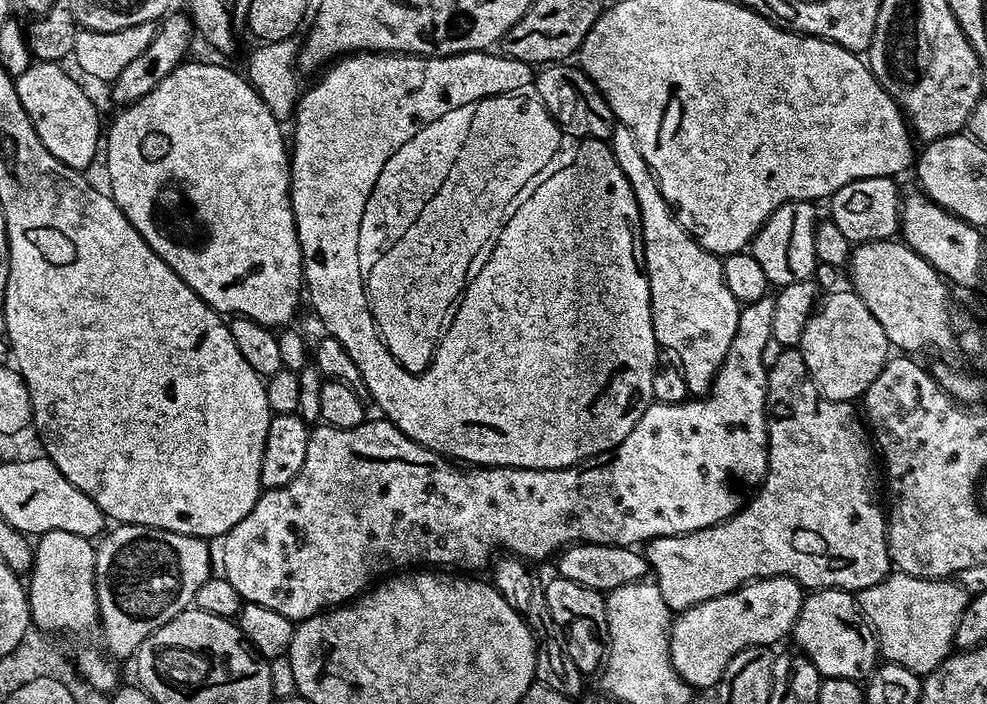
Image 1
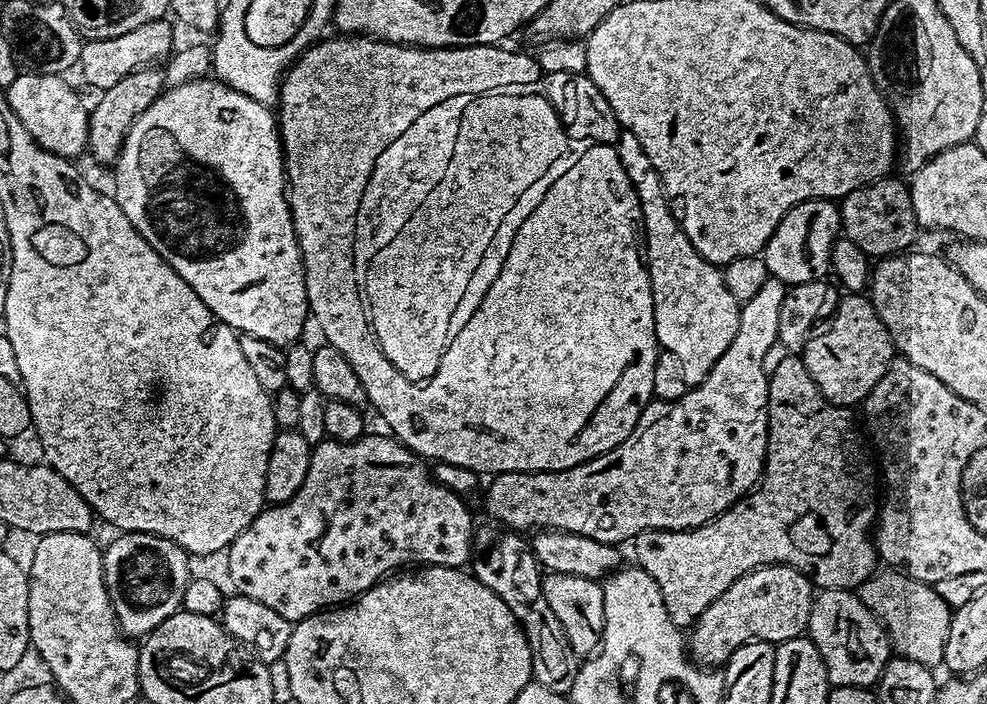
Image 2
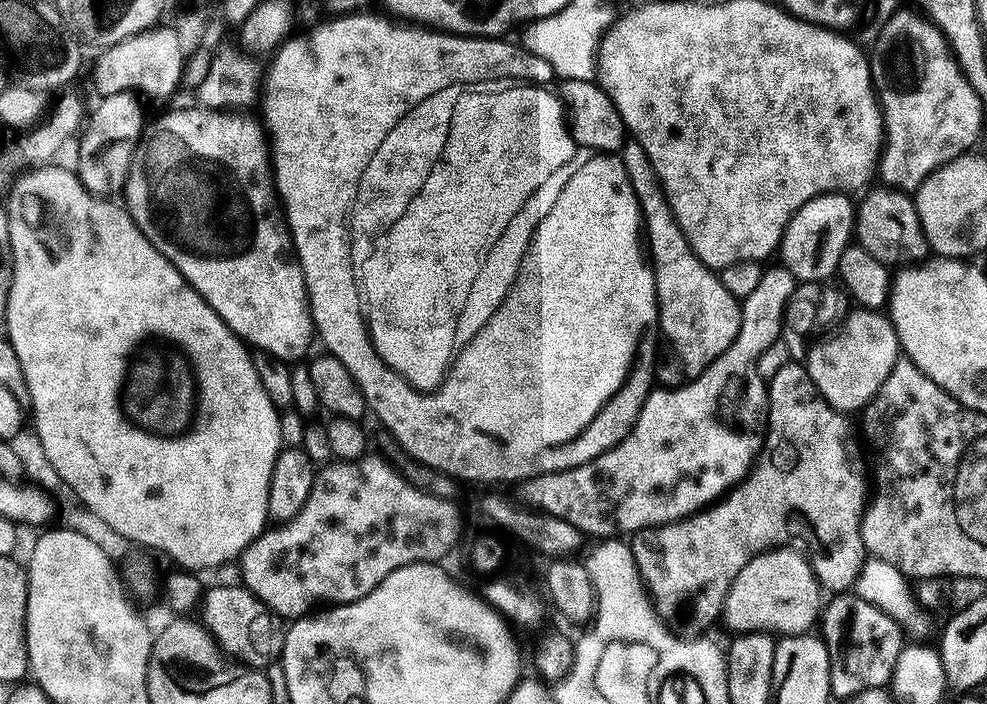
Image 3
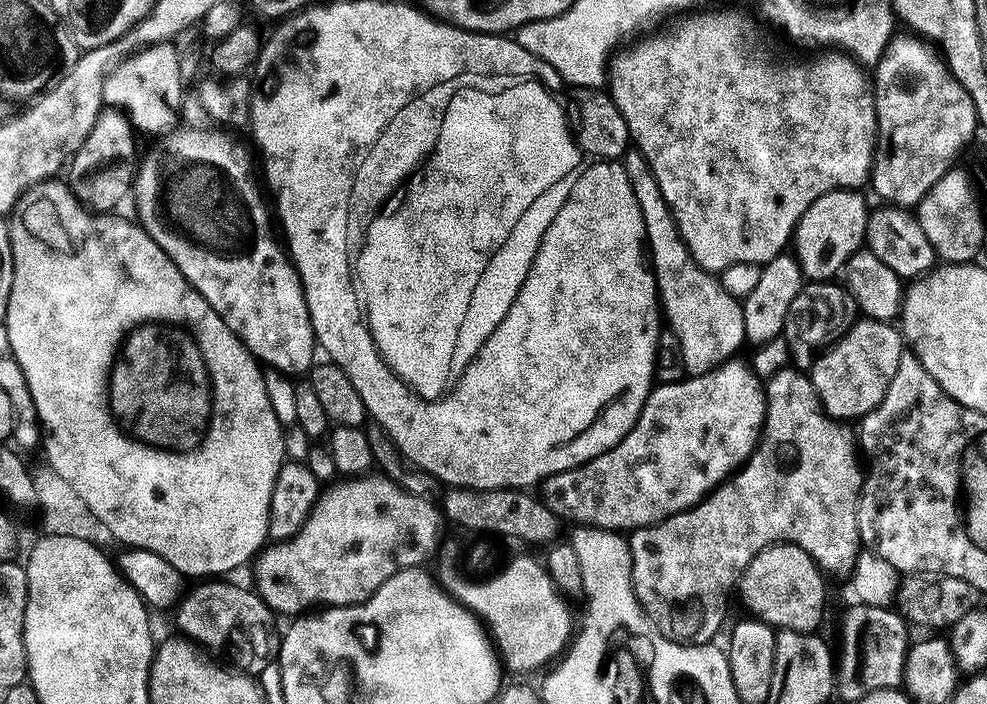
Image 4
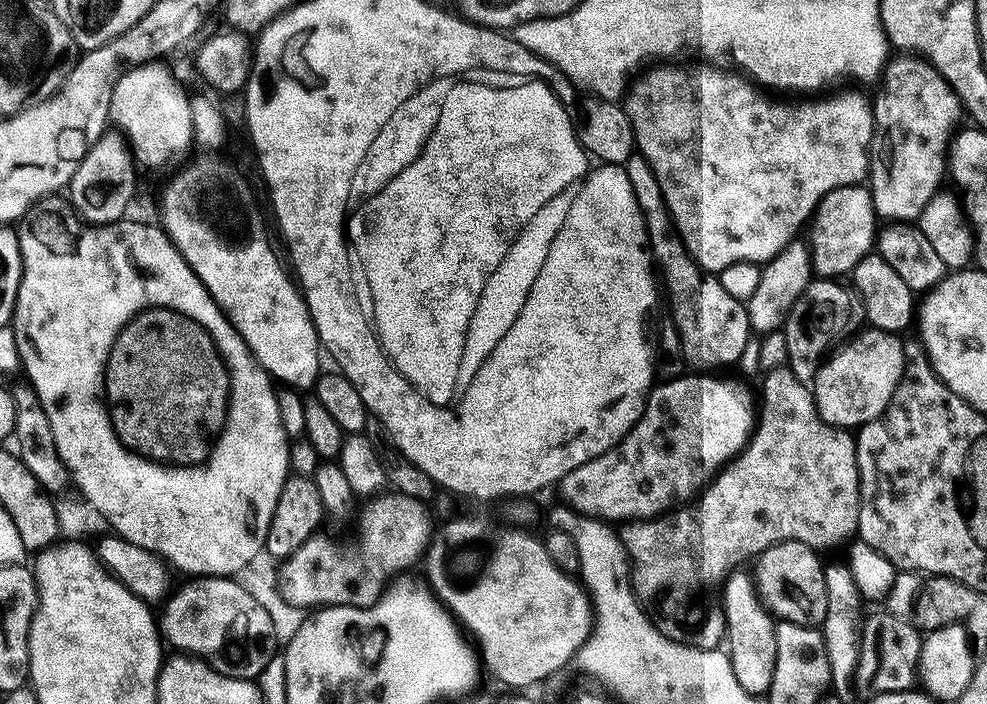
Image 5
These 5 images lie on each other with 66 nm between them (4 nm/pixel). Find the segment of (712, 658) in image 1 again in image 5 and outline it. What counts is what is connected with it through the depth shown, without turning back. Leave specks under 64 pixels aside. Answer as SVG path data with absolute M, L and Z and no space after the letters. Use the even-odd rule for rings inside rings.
M782 540L779 544L770 546L759 556L755 557L756 572L754 571L754 585L756 595L761 604L777 621L786 624L801 624L807 628L823 625L827 614L827 588L824 577L825 565L820 564L817 549L806 546L797 540Z

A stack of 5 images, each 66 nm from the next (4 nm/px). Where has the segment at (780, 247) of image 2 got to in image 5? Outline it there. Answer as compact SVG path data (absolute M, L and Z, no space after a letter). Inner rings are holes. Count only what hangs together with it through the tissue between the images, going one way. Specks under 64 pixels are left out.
M867 187L830 190L830 194L821 198L819 206L812 213L807 229L806 252L813 273L820 278L840 278L843 272L844 275L851 273L856 263L873 251L877 231L876 208L872 205L872 194Z

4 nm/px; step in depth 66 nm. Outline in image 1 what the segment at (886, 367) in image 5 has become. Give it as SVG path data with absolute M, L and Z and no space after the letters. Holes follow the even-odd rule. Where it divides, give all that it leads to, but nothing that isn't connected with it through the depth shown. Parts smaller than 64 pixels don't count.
M854 290L825 295L802 330L799 350L821 396L827 400L856 402L878 378L890 359L890 345L878 318Z

